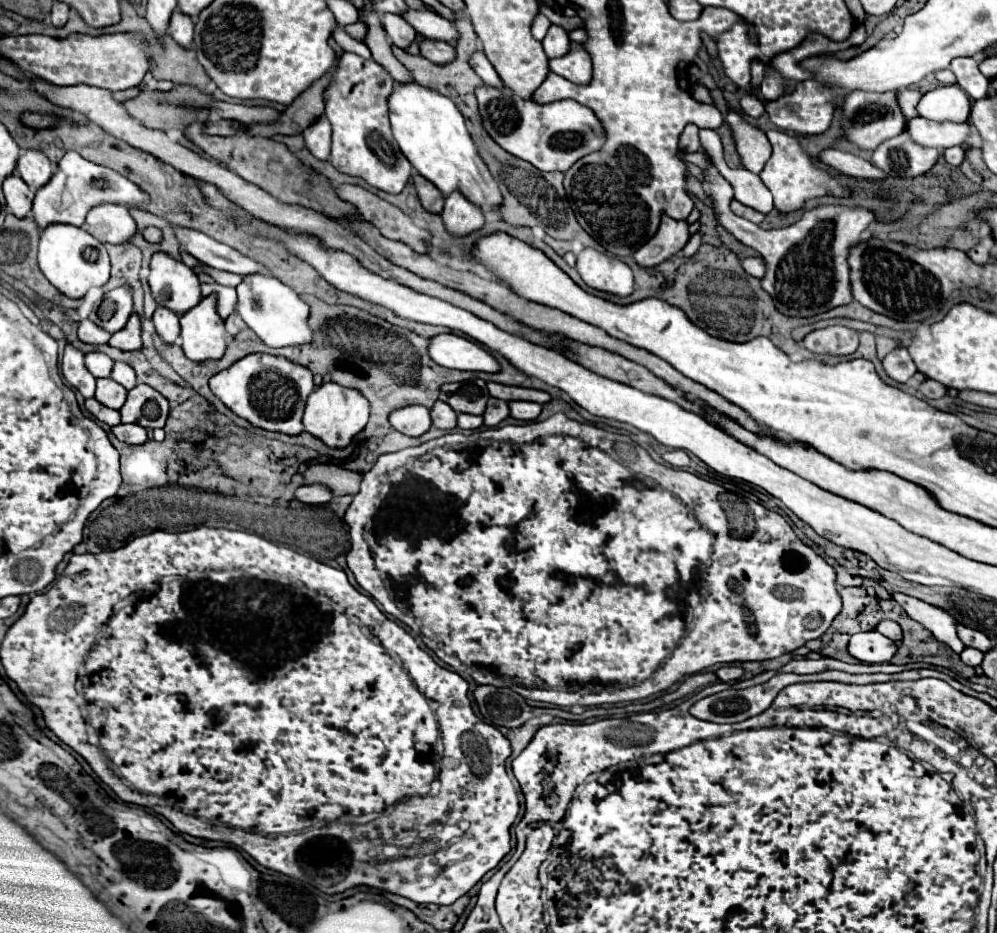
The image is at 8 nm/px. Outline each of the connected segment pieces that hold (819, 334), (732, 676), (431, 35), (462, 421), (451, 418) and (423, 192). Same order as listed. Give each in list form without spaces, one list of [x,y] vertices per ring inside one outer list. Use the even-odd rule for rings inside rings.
[[[832,325],[812,331],[802,343],[808,351],[818,355],[852,355],[858,349],[858,333],[842,325]]]
[[[724,665],[724,667],[720,667],[720,669],[716,671],[716,677],[718,677],[720,681],[728,683],[728,681],[740,679],[742,673],[744,673],[744,671],[742,671],[742,667],[738,667],[738,665]]]
[[[408,9],[402,13],[402,17],[420,33],[422,37],[428,39],[442,39],[448,43],[454,43],[454,23],[446,21],[444,17],[436,15],[432,9]]]
[[[458,415],[458,427],[460,429],[474,431],[474,429],[480,429],[482,423],[484,423],[484,419],[478,415]]]
[[[436,401],[436,405],[430,409],[430,415],[432,415],[432,425],[438,427],[438,429],[456,429],[456,413],[446,407],[446,403],[442,401]]]
[[[414,175],[412,183],[416,187],[416,193],[418,193],[422,207],[430,213],[440,213],[444,207],[444,195],[428,179],[422,179],[420,175]]]

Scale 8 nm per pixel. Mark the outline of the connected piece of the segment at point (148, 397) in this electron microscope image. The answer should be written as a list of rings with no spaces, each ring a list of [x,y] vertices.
[[[136,385],[128,391],[128,399],[120,409],[120,417],[122,423],[138,423],[144,429],[158,429],[166,423],[168,403],[162,395],[158,395],[158,391],[146,385]]]

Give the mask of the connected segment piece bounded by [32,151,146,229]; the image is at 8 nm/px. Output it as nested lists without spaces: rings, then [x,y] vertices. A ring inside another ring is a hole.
[[[68,151],[58,163],[54,179],[50,179],[50,183],[46,183],[46,187],[42,187],[42,191],[36,191],[32,215],[40,229],[46,229],[52,223],[66,223],[66,225],[82,227],[82,223],[86,219],[86,211],[94,203],[140,205],[140,203],[146,203],[146,193],[142,193],[138,185],[126,181],[116,171],[90,163],[76,151]]]

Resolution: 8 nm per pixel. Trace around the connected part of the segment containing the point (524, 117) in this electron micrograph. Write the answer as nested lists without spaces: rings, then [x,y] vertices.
[[[490,85],[476,87],[478,109],[482,117],[482,125],[486,133],[510,155],[528,161],[536,169],[550,171],[568,171],[578,159],[598,151],[604,143],[604,131],[598,123],[596,115],[576,103],[576,101],[556,101],[548,105],[540,105],[536,101],[524,101],[510,91],[496,89]]]

